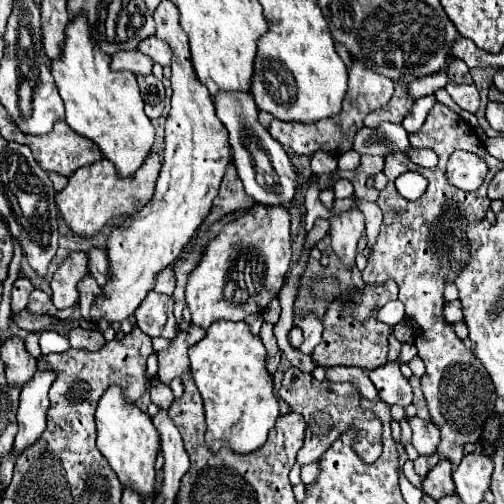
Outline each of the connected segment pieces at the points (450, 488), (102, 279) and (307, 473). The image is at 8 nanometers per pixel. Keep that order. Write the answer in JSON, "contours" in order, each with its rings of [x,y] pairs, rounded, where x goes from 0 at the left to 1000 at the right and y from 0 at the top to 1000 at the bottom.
{"contours":[[[[871,911],[871,919],[839,950],[839,974],[867,994],[883,982],[895,982],[903,974],[895,935],[899,935],[899,923],[887,911]]],[[[181,494],[173,502],[173,526],[177,526],[177,546],[188,550],[196,565],[212,562],[212,502],[200,494]]],[[[613,919],[613,923],[601,923],[597,927],[597,954],[601,962],[613,962],[633,938],[633,919]]]]}

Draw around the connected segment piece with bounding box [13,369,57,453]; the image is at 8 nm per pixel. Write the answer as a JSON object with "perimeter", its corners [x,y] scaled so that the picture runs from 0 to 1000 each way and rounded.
{"perimeter":[[[73,736],[54,764],[42,772],[42,796],[34,815],[38,835],[38,859],[30,867],[30,899],[42,899],[54,891],[54,883],[65,883],[77,863],[89,851],[89,827],[93,827],[93,804],[97,804],[97,768],[109,756],[109,736]]]}

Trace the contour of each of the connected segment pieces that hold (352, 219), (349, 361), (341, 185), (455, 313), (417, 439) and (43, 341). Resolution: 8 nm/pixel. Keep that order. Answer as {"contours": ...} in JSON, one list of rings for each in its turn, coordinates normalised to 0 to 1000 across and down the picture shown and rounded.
{"contours":[[[[692,415],[685,423],[669,423],[669,427],[653,431],[653,442],[657,442],[653,466],[657,466],[661,502],[688,530],[696,530],[704,522],[712,474],[724,462],[720,427],[716,427],[712,415]]],[[[661,597],[653,601],[645,629],[641,629],[641,673],[637,681],[621,692],[621,712],[637,728],[657,728],[657,724],[704,724],[716,732],[744,732],[768,720],[768,673],[776,665],[776,649],[760,645],[744,629],[728,633],[724,641],[708,641],[700,633],[681,633],[673,605]]],[[[673,355],[673,359],[665,359],[661,379],[665,379],[665,395],[700,391],[700,367],[696,367],[696,359],[688,359],[688,355]]],[[[899,597],[899,601],[883,601],[879,605],[879,629],[887,641],[907,641],[907,637],[919,637],[919,621],[915,621],[915,605],[911,597]]],[[[831,827],[812,831],[812,843],[819,851],[819,883],[831,903],[859,903],[871,883],[871,851],[855,835],[839,835]]],[[[85,657],[77,665],[77,688],[81,688],[81,708],[97,704],[97,700],[121,700],[121,696],[133,696],[137,692],[137,677],[109,661],[109,657]]]]}

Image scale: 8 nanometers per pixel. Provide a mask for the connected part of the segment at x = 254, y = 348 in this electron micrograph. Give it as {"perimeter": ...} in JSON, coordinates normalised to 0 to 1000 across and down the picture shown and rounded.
{"perimeter":[[[431,637],[411,665],[375,692],[379,744],[407,804],[411,859],[419,895],[454,887],[466,899],[502,899],[530,875],[530,859],[554,827],[554,796],[542,780],[542,748],[526,728],[530,696],[486,637]]]}

